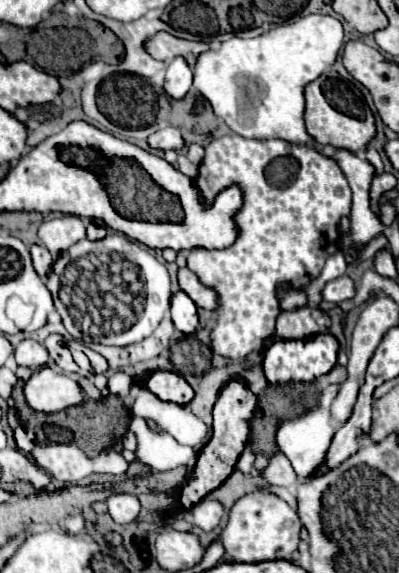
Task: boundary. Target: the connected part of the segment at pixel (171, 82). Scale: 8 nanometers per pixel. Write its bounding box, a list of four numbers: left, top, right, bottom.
[164,56,194,100]

